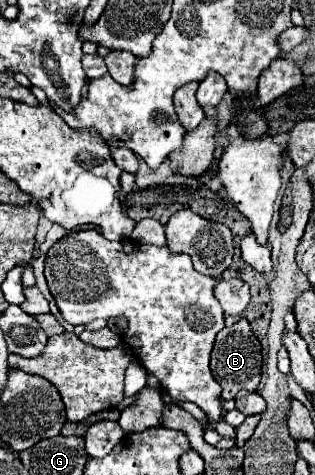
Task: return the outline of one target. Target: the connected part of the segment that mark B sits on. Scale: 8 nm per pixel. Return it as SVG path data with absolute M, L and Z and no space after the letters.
M240 318L236 324L220 330L220 334L216 336L216 342L214 342L210 368L212 368L212 376L222 386L224 400L234 400L236 392L242 388L248 392L258 390L260 370L262 370L262 346L260 346L258 338L254 336L254 332L250 330L250 324L246 318Z

